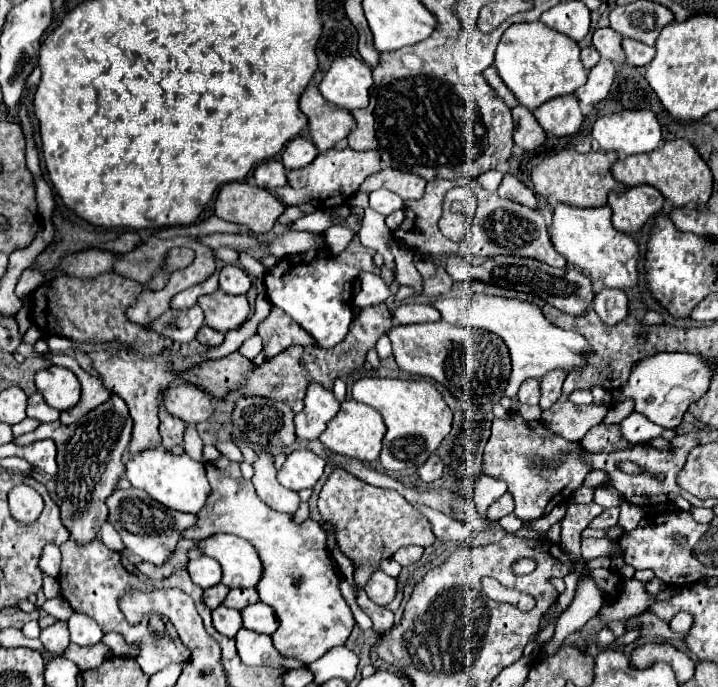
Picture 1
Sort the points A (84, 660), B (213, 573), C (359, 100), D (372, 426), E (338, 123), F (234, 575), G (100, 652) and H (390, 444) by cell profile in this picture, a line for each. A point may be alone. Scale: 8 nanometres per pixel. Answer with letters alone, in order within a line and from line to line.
A G
B
C
D
E
F
H

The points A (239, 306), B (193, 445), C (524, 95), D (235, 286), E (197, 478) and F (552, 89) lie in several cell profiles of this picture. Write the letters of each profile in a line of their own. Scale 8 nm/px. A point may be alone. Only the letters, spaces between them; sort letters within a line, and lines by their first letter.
A
B
C F
D
E

